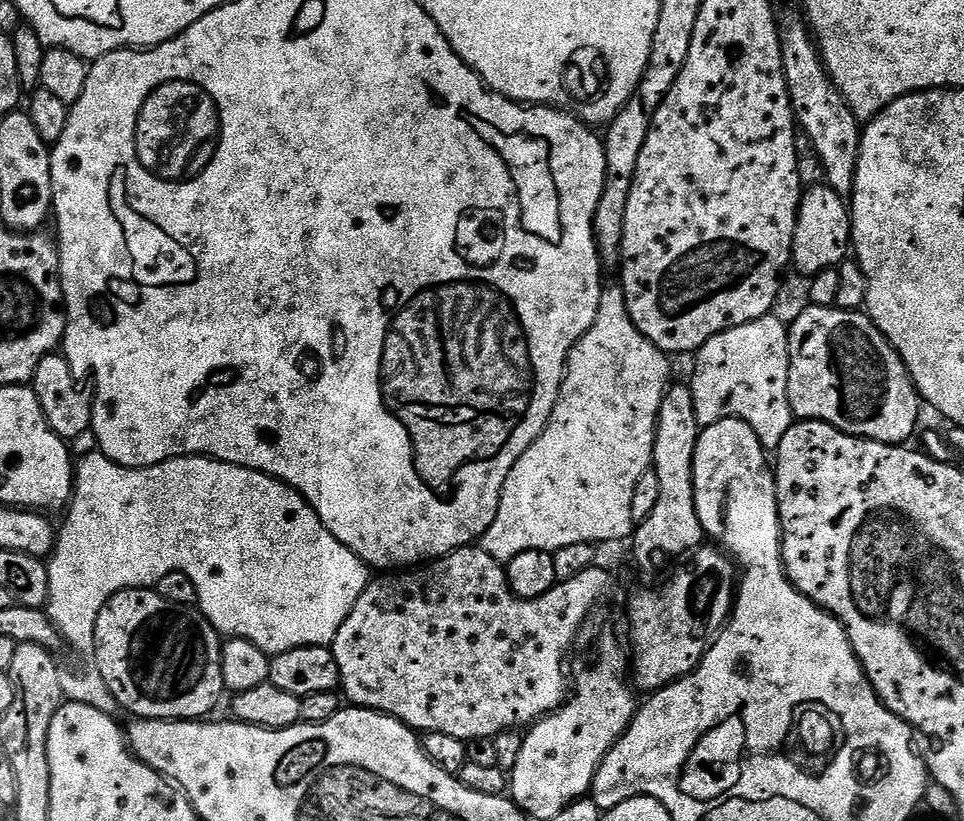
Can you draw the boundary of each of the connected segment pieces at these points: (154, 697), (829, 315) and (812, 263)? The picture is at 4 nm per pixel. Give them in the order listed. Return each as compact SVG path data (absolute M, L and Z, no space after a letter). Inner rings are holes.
M127 588L118 594L114 594L110 598L110 602L106 602L106 606L102 606L102 614L98 614L98 622L96 623L96 654L94 657L94 663L96 663L95 671L103 678L108 692L114 694L114 698L118 698L121 709L125 713L133 712L131 714L133 717L141 720L198 720L207 717L207 712L214 711L216 703L220 700L220 695L225 695L226 692L222 682L221 643L222 637L217 632L216 627L208 623L208 619L199 611L193 610L188 606L166 602L166 598L162 598L152 588Z
M815 306L805 307L805 312L800 312L796 316L796 321L791 321L788 330L788 349L790 350L790 382L788 383L788 393L790 394L790 406L793 417L800 420L821 420L823 424L834 426L851 436L860 436L863 440L877 440L883 444L894 444L904 446L909 443L908 439L916 432L916 423L920 420L920 408L922 401L920 393L912 384L910 374L902 362L902 358L892 349L892 344L874 326L874 322L863 311L847 312L845 308L817 308Z
M824 182L809 187L800 198L791 267L797 268L804 278L817 276L822 270L839 268L849 255L851 242L852 218L845 197L840 196Z

